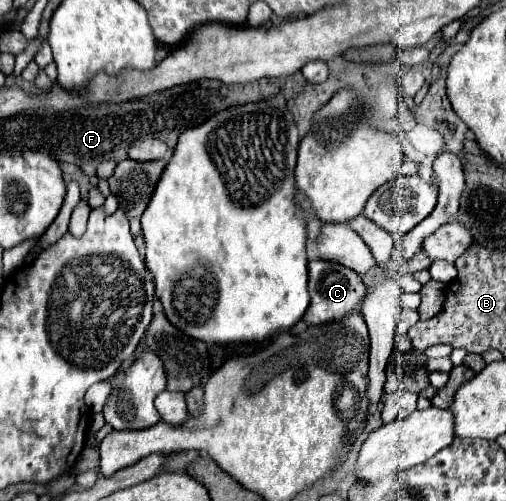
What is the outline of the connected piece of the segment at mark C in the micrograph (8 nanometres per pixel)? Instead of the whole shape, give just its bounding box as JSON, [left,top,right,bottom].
[290,261,366,335]

